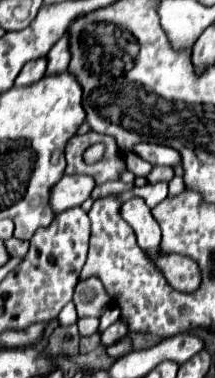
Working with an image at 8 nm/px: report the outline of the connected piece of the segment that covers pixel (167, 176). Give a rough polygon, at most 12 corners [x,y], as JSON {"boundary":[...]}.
{"boundary":[[153,167],[149,183],[169,183],[175,177],[169,167]]}

